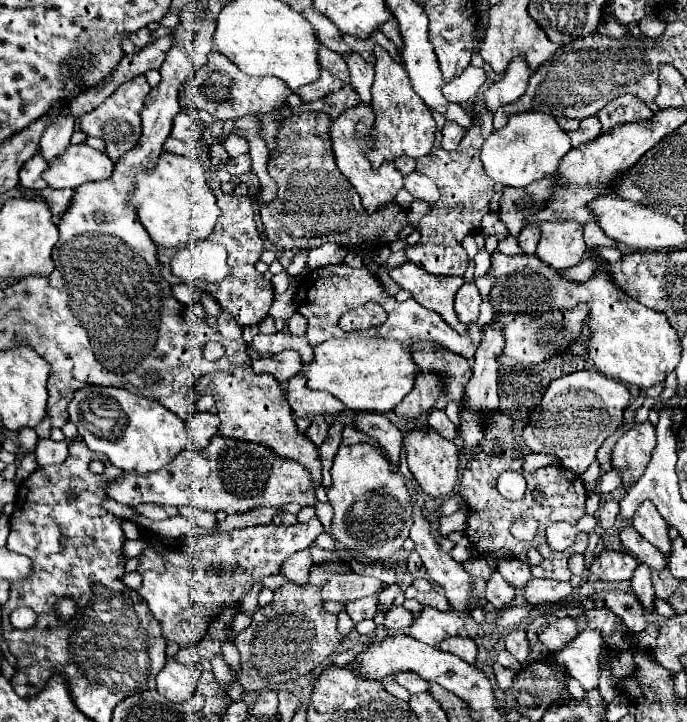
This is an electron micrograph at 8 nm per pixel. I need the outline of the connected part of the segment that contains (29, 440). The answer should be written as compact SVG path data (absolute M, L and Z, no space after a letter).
M21 428L21 432L17 432L17 444L19 444L23 454L35 450L35 444L37 444L35 430L33 428Z

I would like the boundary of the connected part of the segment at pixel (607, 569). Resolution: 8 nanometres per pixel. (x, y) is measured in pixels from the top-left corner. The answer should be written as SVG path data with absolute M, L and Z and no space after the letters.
M605 550L591 562L589 572L599 576L603 582L621 582L621 580L631 580L635 568L637 560L631 554Z

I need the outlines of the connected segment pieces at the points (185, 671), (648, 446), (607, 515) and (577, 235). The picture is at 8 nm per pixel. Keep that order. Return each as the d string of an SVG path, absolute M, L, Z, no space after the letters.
M167 658L163 670L157 674L157 690L169 700L189 700L197 688L199 674L195 666L185 666L177 658Z
M637 422L619 438L613 448L613 468L621 472L623 486L629 486L641 478L653 448L655 428L651 422Z
M609 500L607 504L603 504L603 508L599 510L599 522L603 528L611 528L615 524L615 518L619 514L619 502L617 500Z
M555 220L539 222L541 240L537 246L537 256L551 264L555 270L567 270L581 262L585 254L583 226L575 220Z

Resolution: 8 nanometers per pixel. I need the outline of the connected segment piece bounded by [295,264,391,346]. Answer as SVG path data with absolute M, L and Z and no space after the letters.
M337 264L337 266L323 266L317 268L313 272L309 272L297 288L295 294L295 304L297 310L307 318L309 326L307 326L307 338L309 344L321 344L327 338L335 338L335 336L345 336L345 332L339 328L339 318L349 310L349 308L357 308L365 302L375 302L381 306L389 306L391 304L391 296L385 288L385 284L381 280L377 280L377 276L373 276L367 268L351 268L345 264Z

